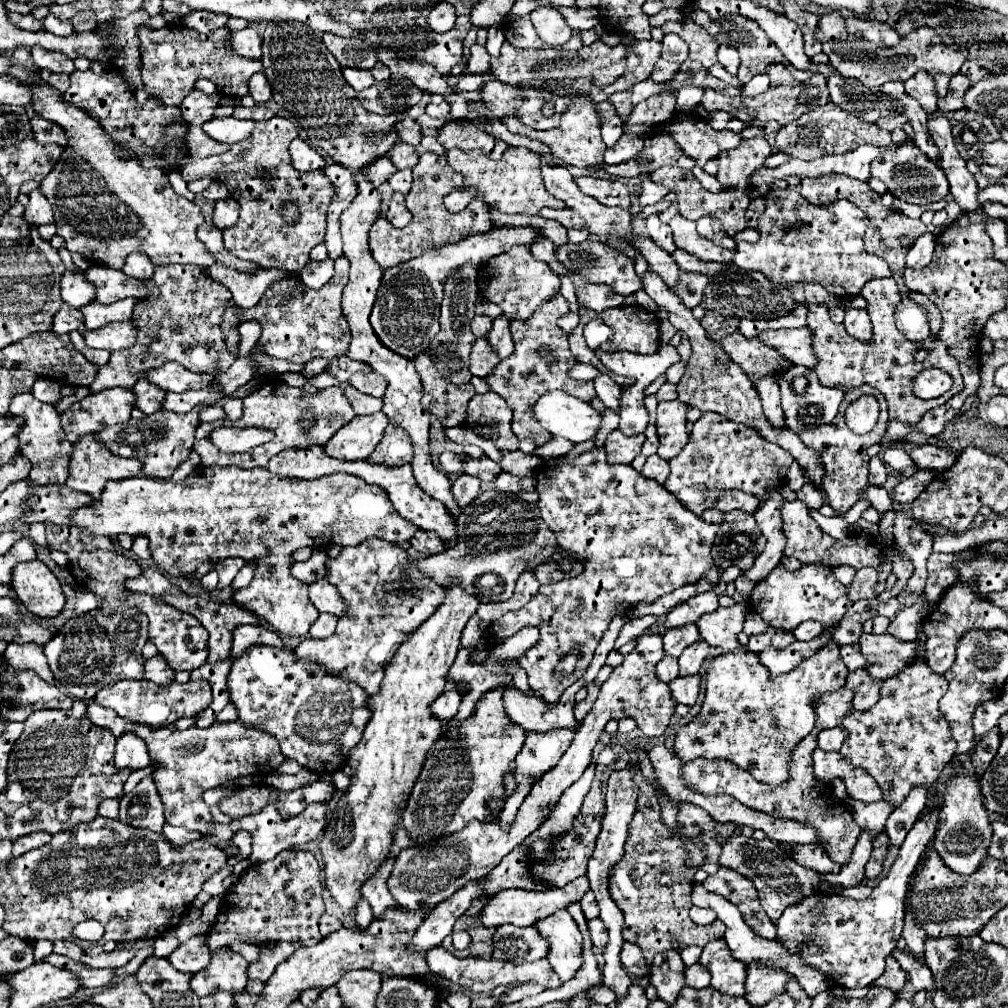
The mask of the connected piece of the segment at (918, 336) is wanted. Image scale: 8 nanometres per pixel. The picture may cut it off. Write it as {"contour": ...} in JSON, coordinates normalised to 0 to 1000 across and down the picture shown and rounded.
{"contour":[[[896,298],[894,304],[890,304],[888,317],[890,317],[890,325],[902,339],[914,339],[924,333],[918,308],[908,300]]]}

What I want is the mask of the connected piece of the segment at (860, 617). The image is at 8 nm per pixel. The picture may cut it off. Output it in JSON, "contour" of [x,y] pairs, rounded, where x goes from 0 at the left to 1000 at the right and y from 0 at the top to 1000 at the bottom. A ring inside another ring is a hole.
{"contour":[[[884,593],[882,597],[868,597],[868,595],[852,595],[848,597],[836,611],[832,623],[826,629],[826,635],[830,639],[842,639],[850,637],[850,629],[854,629],[854,621],[858,615],[864,615],[870,609],[876,609],[880,613],[886,613],[892,605],[892,595]]]}

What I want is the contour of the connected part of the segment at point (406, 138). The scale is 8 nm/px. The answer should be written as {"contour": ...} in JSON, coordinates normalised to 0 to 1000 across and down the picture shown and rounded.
{"contour":[[[402,117],[398,121],[392,123],[392,131],[398,137],[398,141],[404,141],[408,145],[414,145],[418,139],[418,131],[416,131],[416,123],[410,117]]]}

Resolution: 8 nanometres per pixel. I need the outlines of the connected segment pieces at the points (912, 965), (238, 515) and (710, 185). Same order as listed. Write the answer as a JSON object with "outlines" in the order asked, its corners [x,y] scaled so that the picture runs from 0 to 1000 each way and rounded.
{"outlines":[[[[886,942],[886,948],[888,948],[888,952],[896,958],[896,962],[900,962],[902,964],[902,968],[904,968],[904,978],[908,980],[908,982],[924,982],[924,976],[928,974],[926,972],[926,966],[924,966],[924,962],[922,962],[922,958],[920,956],[916,956],[916,954],[906,954],[904,950],[902,950],[902,944],[898,944],[898,942]]],[[[201,462],[193,464],[182,478],[172,476],[154,476],[144,472],[134,472],[116,478],[104,478],[98,496],[92,496],[86,502],[80,502],[70,508],[70,522],[84,526],[92,532],[108,532],[114,534],[118,530],[130,532],[146,532],[150,538],[152,558],[160,567],[170,571],[184,569],[189,573],[201,573],[211,560],[221,554],[237,552],[247,556],[255,556],[257,563],[245,583],[239,583],[235,589],[235,599],[259,609],[275,627],[287,631],[303,631],[307,621],[314,615],[316,607],[307,597],[305,579],[293,575],[287,567],[289,550],[295,544],[318,544],[318,532],[322,538],[338,540],[338,542],[354,542],[360,534],[378,534],[384,538],[406,538],[412,530],[412,522],[398,514],[398,510],[386,498],[382,486],[376,482],[368,482],[358,474],[350,474],[346,470],[334,468],[314,476],[289,476],[271,472],[265,464],[211,464],[203,466]]],[[[689,165],[688,169],[686,169],[688,173],[689,173],[689,177],[695,181],[695,185],[699,187],[699,188],[715,188],[715,185],[713,185],[713,179],[709,177],[709,175],[705,175],[705,173],[701,173],[697,167],[693,167],[693,165]]]]}

